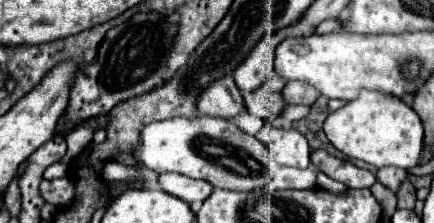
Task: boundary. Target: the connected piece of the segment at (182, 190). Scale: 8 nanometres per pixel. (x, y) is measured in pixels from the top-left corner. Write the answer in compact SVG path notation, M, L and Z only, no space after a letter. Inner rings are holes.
M166 173L160 175L160 189L174 197L184 199L186 203L204 201L214 191L214 187L210 187L210 183L202 179L190 179L186 175L166 175Z

